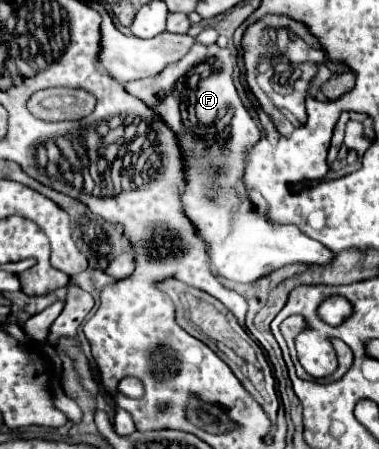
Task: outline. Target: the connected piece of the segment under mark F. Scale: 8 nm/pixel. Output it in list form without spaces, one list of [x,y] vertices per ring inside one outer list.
[[[194,45],[180,61],[164,67],[160,73],[128,81],[124,87],[174,131],[186,177],[180,197],[182,211],[204,241],[208,257],[220,275],[238,283],[252,283],[284,265],[330,263],[332,253],[326,247],[304,235],[296,225],[272,223],[272,219],[260,215],[246,193],[246,151],[260,141],[260,129],[244,109],[232,83],[236,63],[236,49]]]

